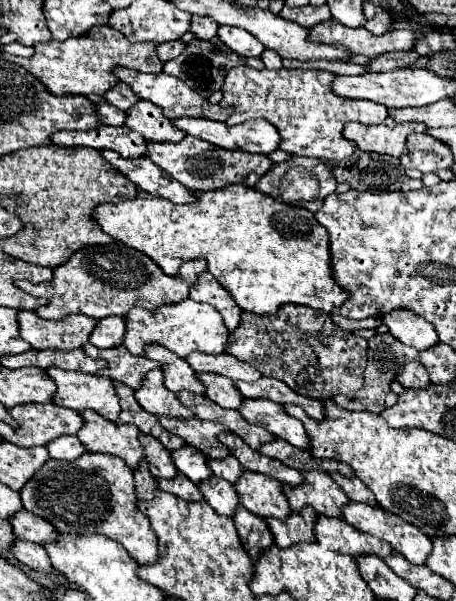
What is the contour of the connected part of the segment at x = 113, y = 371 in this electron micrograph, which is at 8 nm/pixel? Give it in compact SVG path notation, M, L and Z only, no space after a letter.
M88 342L84 346L84 352L92 358L106 360L108 366L106 366L104 374L112 380L118 380L118 382L130 386L132 390L138 390L142 386L144 374L148 374L148 370L160 368L160 362L148 360L145 356L136 356L136 354L128 352L124 346L100 350Z

